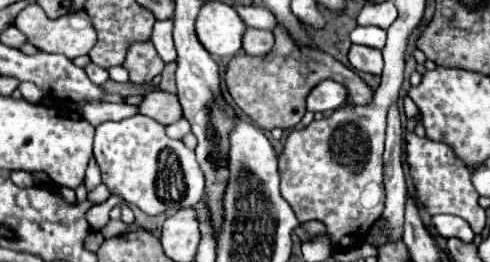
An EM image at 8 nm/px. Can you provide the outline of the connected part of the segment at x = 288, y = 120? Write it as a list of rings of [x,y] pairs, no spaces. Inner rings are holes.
[[[280,24],[274,26],[272,34],[276,42],[270,54],[258,56],[258,58],[248,54],[238,54],[228,62],[228,68],[224,74],[226,88],[232,100],[236,102],[236,106],[262,130],[294,128],[306,114],[306,94],[310,94],[310,90],[318,82],[328,78],[348,88],[350,104],[358,106],[372,100],[372,90],[364,84],[364,80],[356,72],[352,72],[338,60],[334,60],[330,54],[318,48],[296,44]]]

